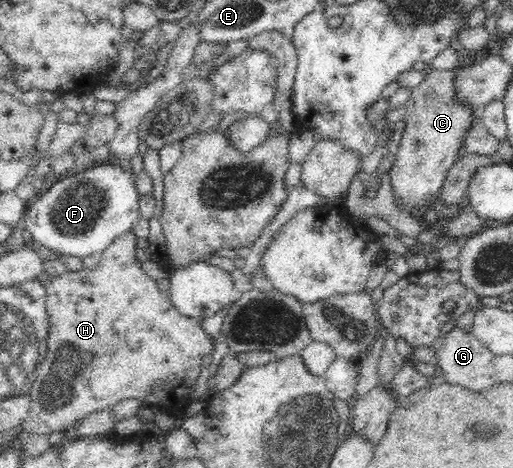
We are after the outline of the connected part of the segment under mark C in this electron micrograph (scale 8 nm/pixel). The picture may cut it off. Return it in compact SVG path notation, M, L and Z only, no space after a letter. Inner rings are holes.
M483 51L471 52L462 62L462 66L454 70L432 69L424 81L412 90L405 105L405 132L400 140L399 151L389 170L390 182L394 191L394 201L408 211L421 213L428 202L436 198L444 184L446 175L453 164L459 160L459 148L464 146L468 130L474 122L474 116L480 111L464 107L456 101L456 70L468 68L473 62L482 58Z

